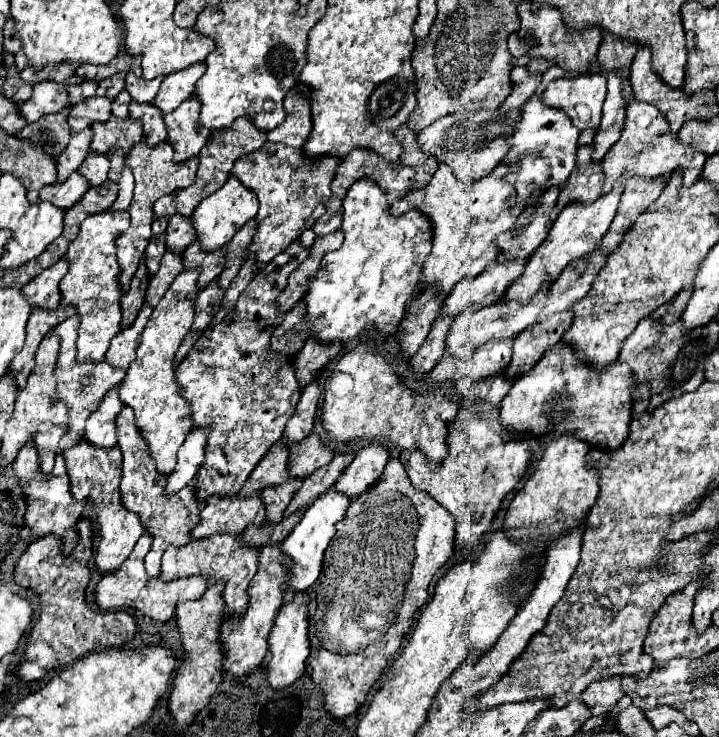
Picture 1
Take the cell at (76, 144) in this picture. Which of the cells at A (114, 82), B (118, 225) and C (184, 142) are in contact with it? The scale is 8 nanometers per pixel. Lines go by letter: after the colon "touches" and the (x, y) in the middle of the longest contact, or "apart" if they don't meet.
A: apart
B: apart
C: apart

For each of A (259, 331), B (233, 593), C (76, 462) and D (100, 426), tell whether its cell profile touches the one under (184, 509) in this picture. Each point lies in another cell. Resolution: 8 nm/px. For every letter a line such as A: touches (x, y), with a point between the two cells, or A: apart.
A: touches (195, 494)
B: touches (165, 550)
C: touches (120, 491)
D: touches (116, 423)

